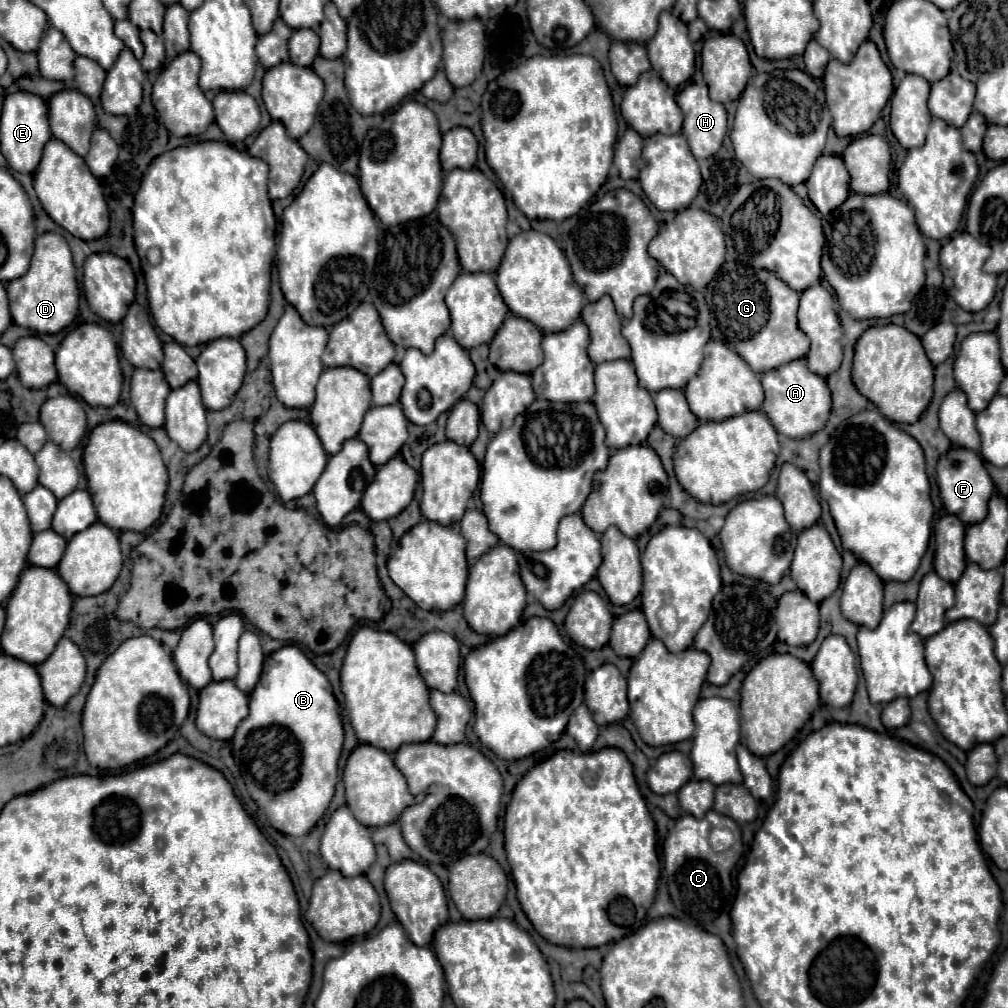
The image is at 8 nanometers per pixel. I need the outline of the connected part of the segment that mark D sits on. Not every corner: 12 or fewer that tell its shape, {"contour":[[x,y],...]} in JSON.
{"contour":[[37,236],[29,272],[7,284],[17,326],[55,334],[77,316],[71,250]]}

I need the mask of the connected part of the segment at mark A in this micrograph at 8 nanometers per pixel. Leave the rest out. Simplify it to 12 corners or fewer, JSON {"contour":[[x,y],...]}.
{"contour":[[803,358],[765,372],[763,412],[807,438],[831,412],[827,380]]}

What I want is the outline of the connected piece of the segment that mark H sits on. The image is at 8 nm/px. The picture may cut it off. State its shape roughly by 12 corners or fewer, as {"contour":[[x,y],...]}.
{"contour":[[699,63],[677,94],[681,132],[697,160],[727,134],[723,104],[709,98]]}

